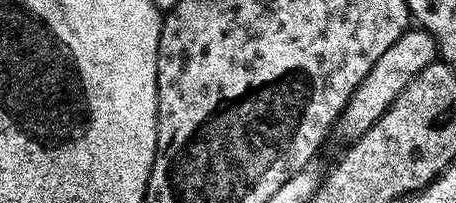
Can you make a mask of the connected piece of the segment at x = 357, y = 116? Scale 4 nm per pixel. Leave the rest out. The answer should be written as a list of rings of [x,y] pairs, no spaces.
[[[417,26],[411,27],[400,38],[396,38],[396,42],[388,46],[388,50],[384,50],[376,66],[372,66],[360,86],[356,86],[352,98],[338,117],[336,132],[339,132],[346,142],[358,140],[385,114],[387,108],[392,106],[392,102],[406,89],[408,82],[412,82],[412,78],[416,78],[420,70],[424,70],[438,59],[438,44],[431,32],[425,32]]]

